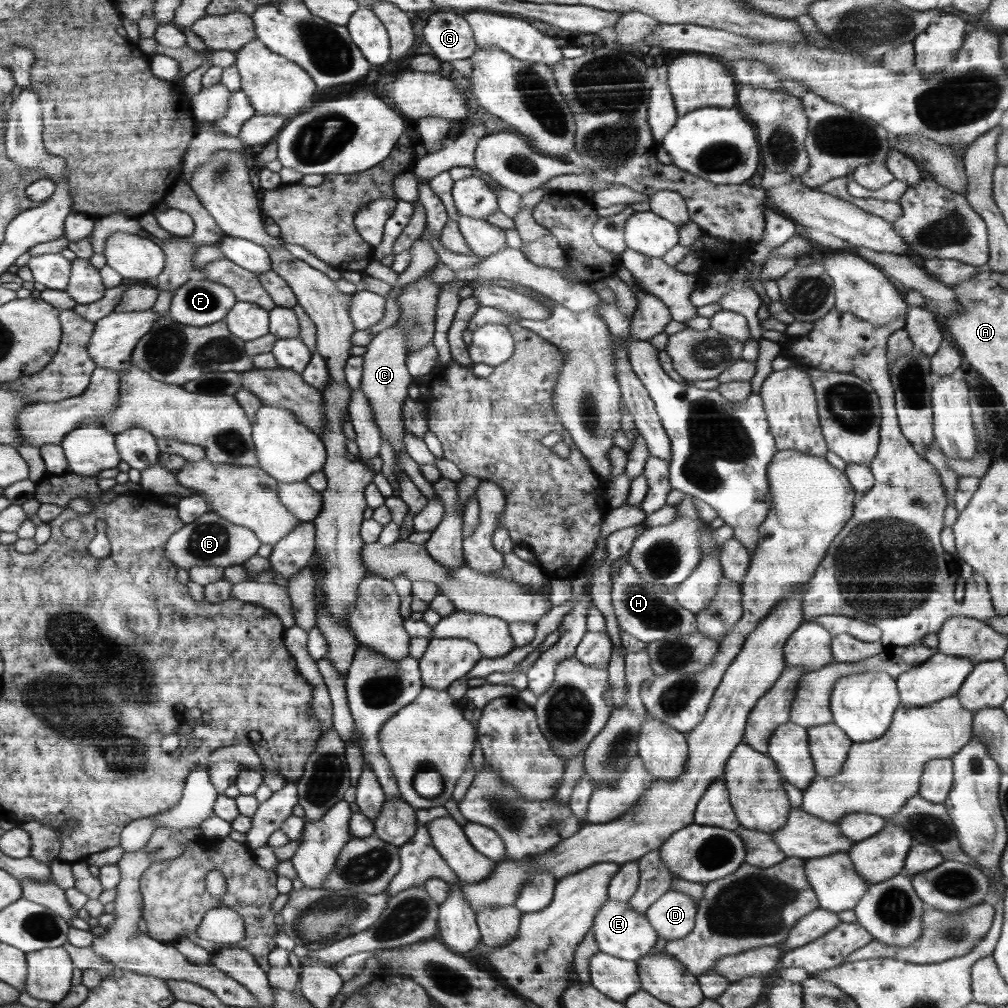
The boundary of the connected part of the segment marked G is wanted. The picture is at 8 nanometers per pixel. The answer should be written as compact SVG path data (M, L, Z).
M440 10L430 14L426 25L422 28L423 49L429 51L434 57L438 57L443 62L462 60L470 58L477 50L478 43L474 40L472 25L464 16L458 16L456 10Z

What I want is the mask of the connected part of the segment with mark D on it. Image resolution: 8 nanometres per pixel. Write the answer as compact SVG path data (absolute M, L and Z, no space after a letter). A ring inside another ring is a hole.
M670 890L644 912L653 927L666 941L689 935L696 926L698 906L682 892Z

